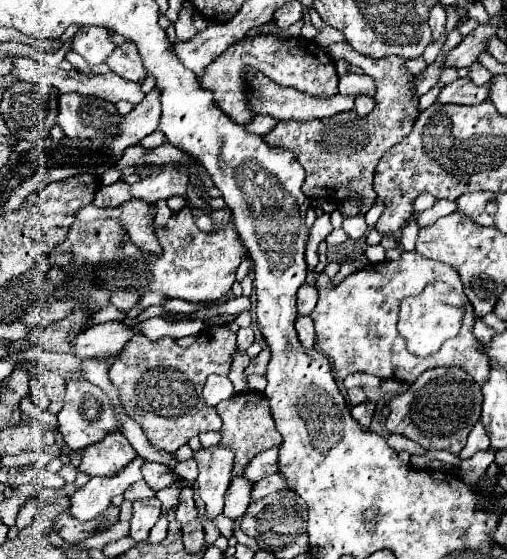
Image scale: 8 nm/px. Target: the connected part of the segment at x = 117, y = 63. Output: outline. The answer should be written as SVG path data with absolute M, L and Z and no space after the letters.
M124 41L122 45L118 45L112 51L110 59L106 59L106 63L122 79L140 81L142 77L146 77L146 71L144 71L144 65L142 65L142 57L138 55L134 43L130 43L130 41Z

